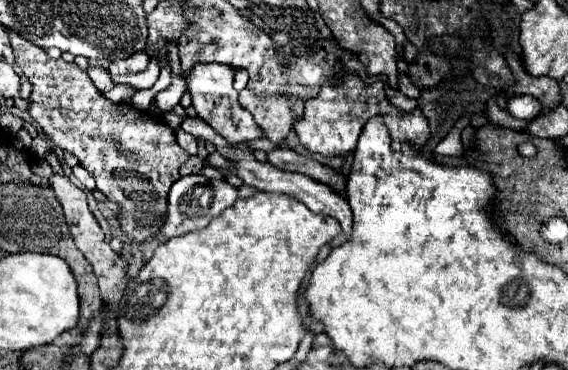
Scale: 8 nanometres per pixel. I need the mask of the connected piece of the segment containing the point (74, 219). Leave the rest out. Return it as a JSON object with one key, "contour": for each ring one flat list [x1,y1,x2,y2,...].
{"contour":[[52,175,50,177,50,183,52,183,52,189,56,193,56,199,60,201,62,209,64,209,64,215,66,215,66,223,70,227,70,235,76,243,76,247,84,253,84,257,92,263,94,267,94,275,98,279,98,285,100,285,100,295,102,299,106,301,106,305,110,307,110,311,114,315,120,315,118,311,118,301,124,293,124,287,126,287,126,261,116,253,112,251,112,247,106,243,104,239,104,231,100,229,98,221,94,219,94,215,90,213,88,209,88,203,86,203,86,193,82,189,78,189,66,175]]}

